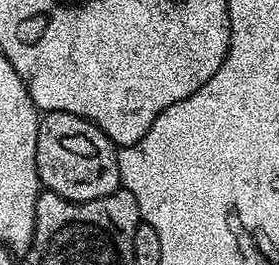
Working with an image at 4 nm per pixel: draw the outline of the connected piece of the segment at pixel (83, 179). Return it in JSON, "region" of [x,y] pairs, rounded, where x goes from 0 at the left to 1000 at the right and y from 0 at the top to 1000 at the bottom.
{"region":[[[168,419],[136,468],[129,660],[161,717],[254,762],[319,762],[434,713],[423,555],[323,453],[251,423]]]}

